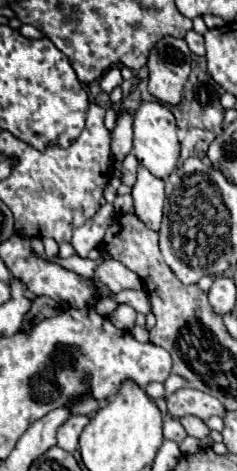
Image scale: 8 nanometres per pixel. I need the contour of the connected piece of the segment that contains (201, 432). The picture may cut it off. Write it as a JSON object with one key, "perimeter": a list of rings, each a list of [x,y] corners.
{"perimeter":[[[182,417],[180,423],[184,425],[184,429],[186,429],[188,435],[192,435],[192,437],[196,437],[196,439],[202,441],[202,447],[210,447],[210,445],[212,445],[212,441],[208,439],[210,429],[206,427],[204,421],[200,421],[200,419],[196,419],[196,417]]]}

